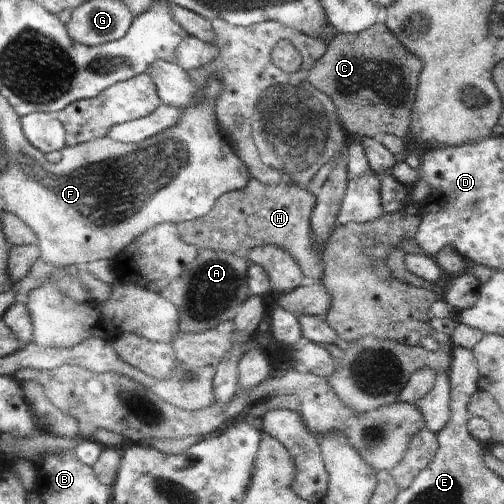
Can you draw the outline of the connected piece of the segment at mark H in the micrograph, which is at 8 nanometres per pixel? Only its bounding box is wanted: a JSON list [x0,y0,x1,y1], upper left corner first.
[176,177,323,281]

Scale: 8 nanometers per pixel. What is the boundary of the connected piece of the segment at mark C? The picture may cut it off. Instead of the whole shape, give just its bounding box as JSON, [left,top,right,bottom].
[308,19,423,141]

